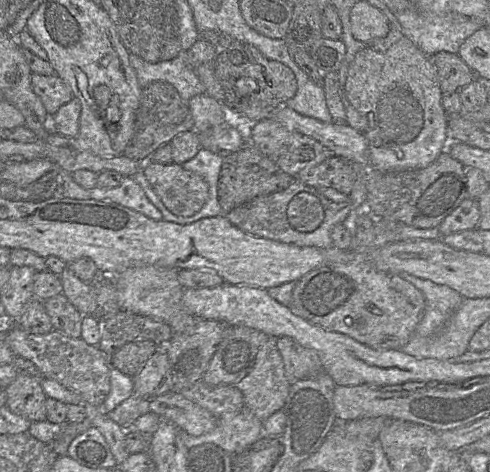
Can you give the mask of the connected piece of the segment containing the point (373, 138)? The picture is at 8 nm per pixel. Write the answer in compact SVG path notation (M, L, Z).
M404 36L399 41L394 43L389 50L384 52L374 51L372 49L360 50L355 55L354 60L348 68L345 90L347 92L348 99L354 108L367 118L368 126L364 135L368 141L368 160L370 170L404 171L426 168L433 163L442 152L445 151L447 145L451 142L448 136L448 120L450 116L446 113L441 104L443 93L440 89L437 69L431 60L431 56L424 54Z

